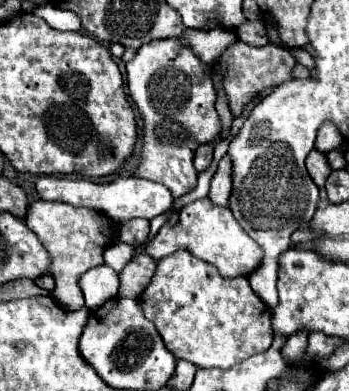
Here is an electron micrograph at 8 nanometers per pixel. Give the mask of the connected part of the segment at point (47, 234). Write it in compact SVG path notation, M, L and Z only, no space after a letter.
M34 201L28 207L26 225L36 233L42 245L48 249L52 257L50 273L56 281L52 295L60 301L60 305L68 311L78 311L84 307L84 297L78 287L78 277L88 269L102 265L102 253L108 247L106 237L102 235L102 227L112 223L104 213L88 209L88 207L72 207L68 203L50 203L50 201Z

